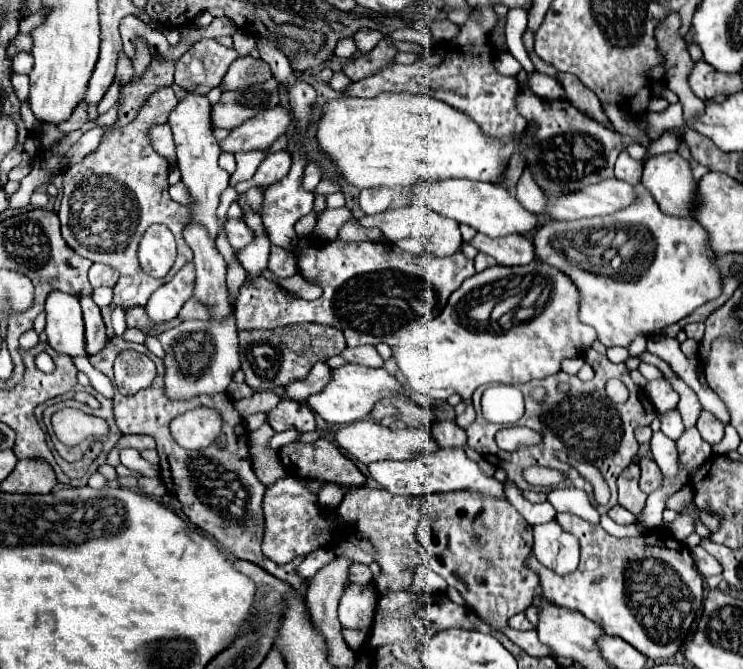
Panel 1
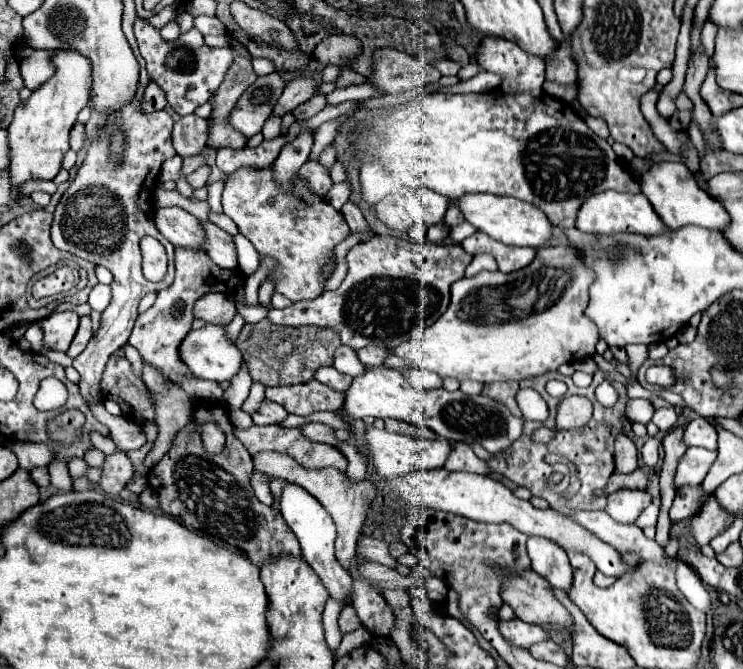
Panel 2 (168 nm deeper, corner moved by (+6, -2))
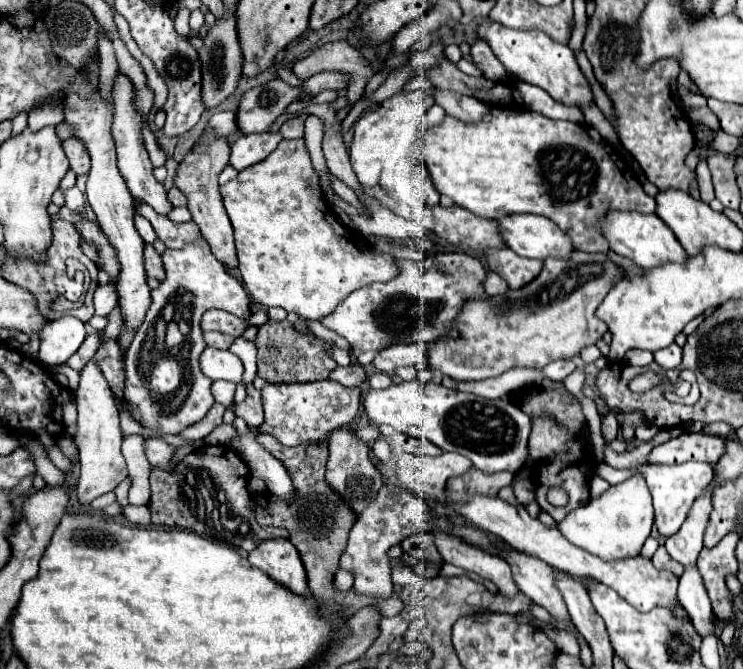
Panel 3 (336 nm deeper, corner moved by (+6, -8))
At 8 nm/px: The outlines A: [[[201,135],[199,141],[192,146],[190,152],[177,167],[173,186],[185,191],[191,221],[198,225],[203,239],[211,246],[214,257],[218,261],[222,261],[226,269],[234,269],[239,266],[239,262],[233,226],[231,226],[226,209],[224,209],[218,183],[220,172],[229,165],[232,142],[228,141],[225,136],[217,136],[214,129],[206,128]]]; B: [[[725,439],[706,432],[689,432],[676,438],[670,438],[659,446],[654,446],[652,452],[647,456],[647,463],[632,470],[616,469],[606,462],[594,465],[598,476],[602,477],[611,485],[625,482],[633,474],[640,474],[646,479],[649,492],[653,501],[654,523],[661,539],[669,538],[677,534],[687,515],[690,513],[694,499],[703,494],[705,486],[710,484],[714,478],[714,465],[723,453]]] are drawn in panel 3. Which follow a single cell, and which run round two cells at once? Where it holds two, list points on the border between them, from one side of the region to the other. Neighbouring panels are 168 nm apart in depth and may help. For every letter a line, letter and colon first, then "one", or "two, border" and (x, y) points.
A: one
B: two, border (647, 463), (680, 463), (688, 460), (699, 460), (713, 466)

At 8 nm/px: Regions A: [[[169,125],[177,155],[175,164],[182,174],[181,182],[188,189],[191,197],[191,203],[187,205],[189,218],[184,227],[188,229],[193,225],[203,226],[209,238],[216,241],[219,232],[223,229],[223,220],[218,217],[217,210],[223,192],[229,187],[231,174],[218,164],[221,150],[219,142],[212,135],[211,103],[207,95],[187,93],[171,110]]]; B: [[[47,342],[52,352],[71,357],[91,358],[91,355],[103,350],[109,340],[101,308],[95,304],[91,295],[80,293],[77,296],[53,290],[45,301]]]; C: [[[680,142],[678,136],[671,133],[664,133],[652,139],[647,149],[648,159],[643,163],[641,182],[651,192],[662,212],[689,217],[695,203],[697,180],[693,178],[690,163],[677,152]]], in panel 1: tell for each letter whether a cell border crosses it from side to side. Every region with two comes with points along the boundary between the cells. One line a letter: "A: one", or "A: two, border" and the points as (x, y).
A: one
B: two, border (77, 296), (84, 326), (84, 349), (90, 355)
C: two, border (676, 151), (654, 154), (648, 158)

